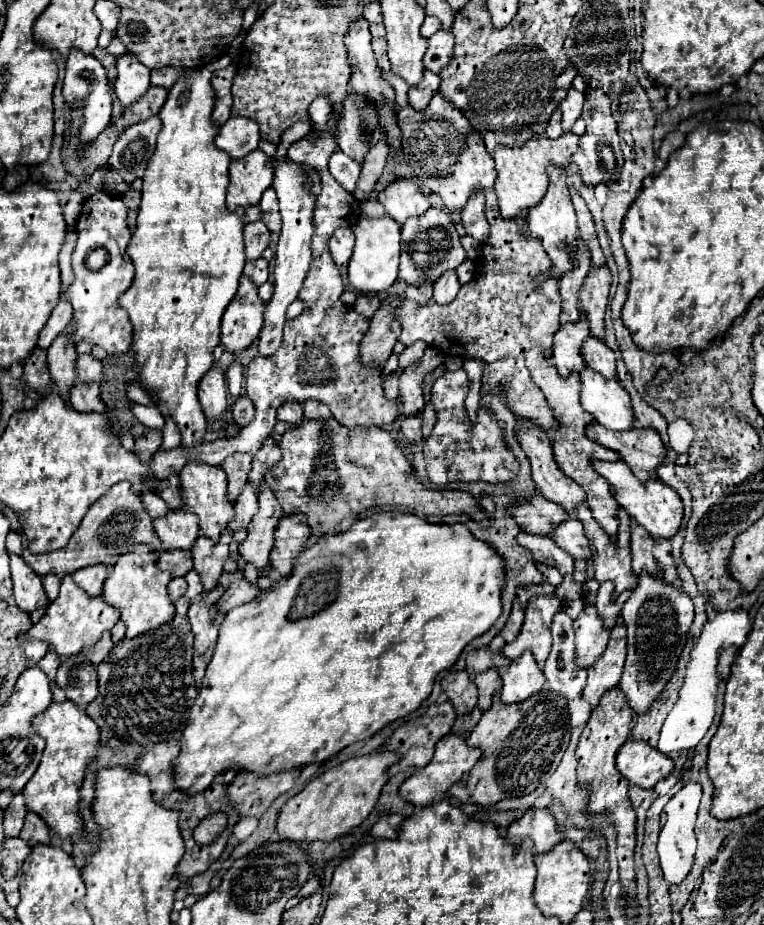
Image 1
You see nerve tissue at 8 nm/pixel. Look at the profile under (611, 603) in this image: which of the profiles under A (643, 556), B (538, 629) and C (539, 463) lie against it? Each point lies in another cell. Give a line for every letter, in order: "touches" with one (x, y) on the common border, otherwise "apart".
A: apart
B: apart
C: apart

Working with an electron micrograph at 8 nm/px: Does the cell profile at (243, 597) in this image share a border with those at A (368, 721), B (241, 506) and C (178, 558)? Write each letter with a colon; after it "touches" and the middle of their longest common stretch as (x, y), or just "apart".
A: touches (243, 604)
B: apart
C: apart

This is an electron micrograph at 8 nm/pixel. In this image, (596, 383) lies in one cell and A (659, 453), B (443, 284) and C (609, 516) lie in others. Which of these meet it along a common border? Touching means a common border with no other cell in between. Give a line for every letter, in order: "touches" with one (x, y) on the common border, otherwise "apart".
A: touches (613, 429)
B: apart
C: touches (580, 401)

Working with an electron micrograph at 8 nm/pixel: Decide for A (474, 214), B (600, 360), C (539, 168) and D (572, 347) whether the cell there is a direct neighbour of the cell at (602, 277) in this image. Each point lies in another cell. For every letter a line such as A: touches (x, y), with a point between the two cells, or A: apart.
A: apart
B: touches (596, 337)
C: apart
D: touches (587, 323)

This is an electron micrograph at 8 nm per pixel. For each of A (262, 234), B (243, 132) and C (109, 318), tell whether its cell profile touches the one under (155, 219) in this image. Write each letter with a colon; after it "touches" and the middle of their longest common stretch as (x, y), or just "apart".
A: touches (243, 242)
B: touches (218, 147)
C: touches (127, 289)

